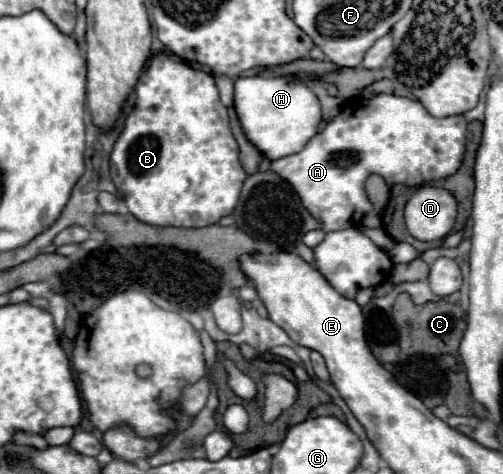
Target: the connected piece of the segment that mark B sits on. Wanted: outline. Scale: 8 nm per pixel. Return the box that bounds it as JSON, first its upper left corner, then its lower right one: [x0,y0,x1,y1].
[111,54,247,228]

